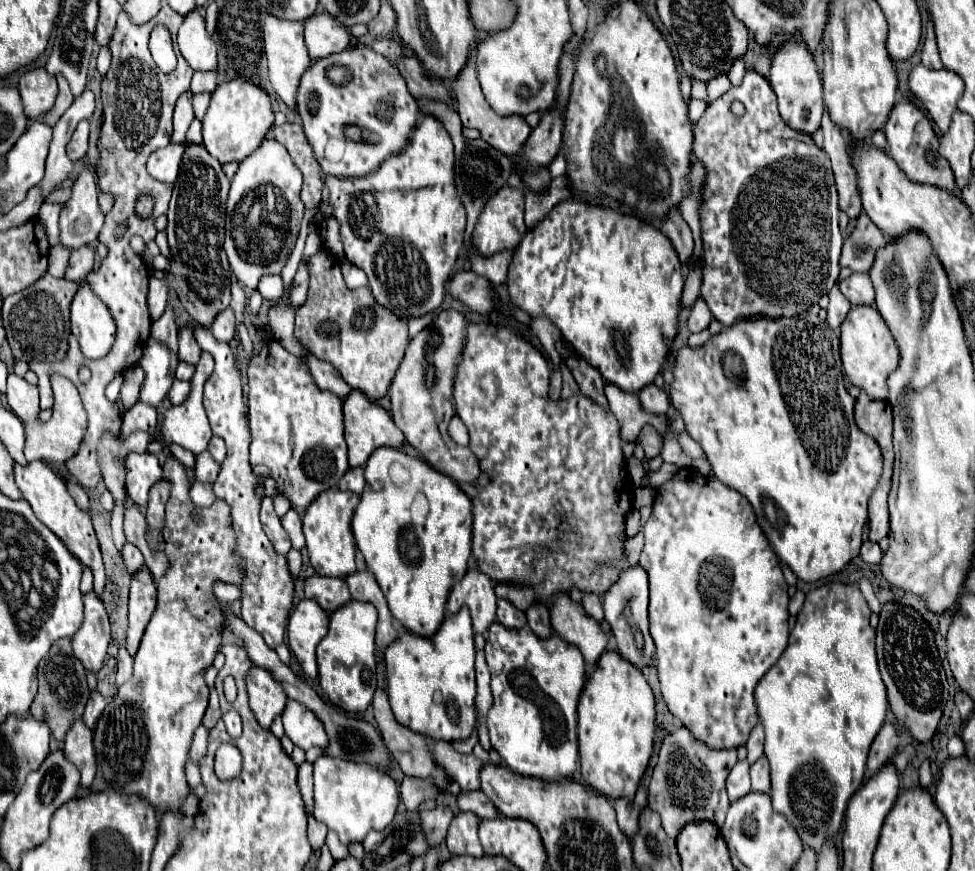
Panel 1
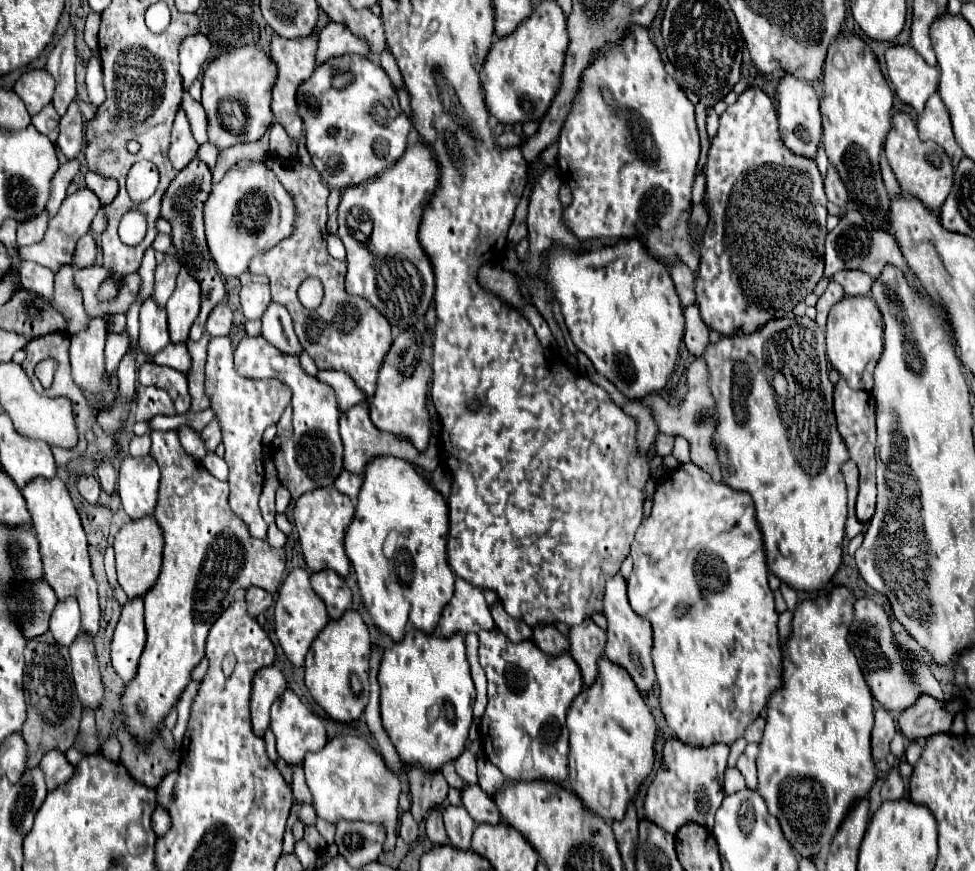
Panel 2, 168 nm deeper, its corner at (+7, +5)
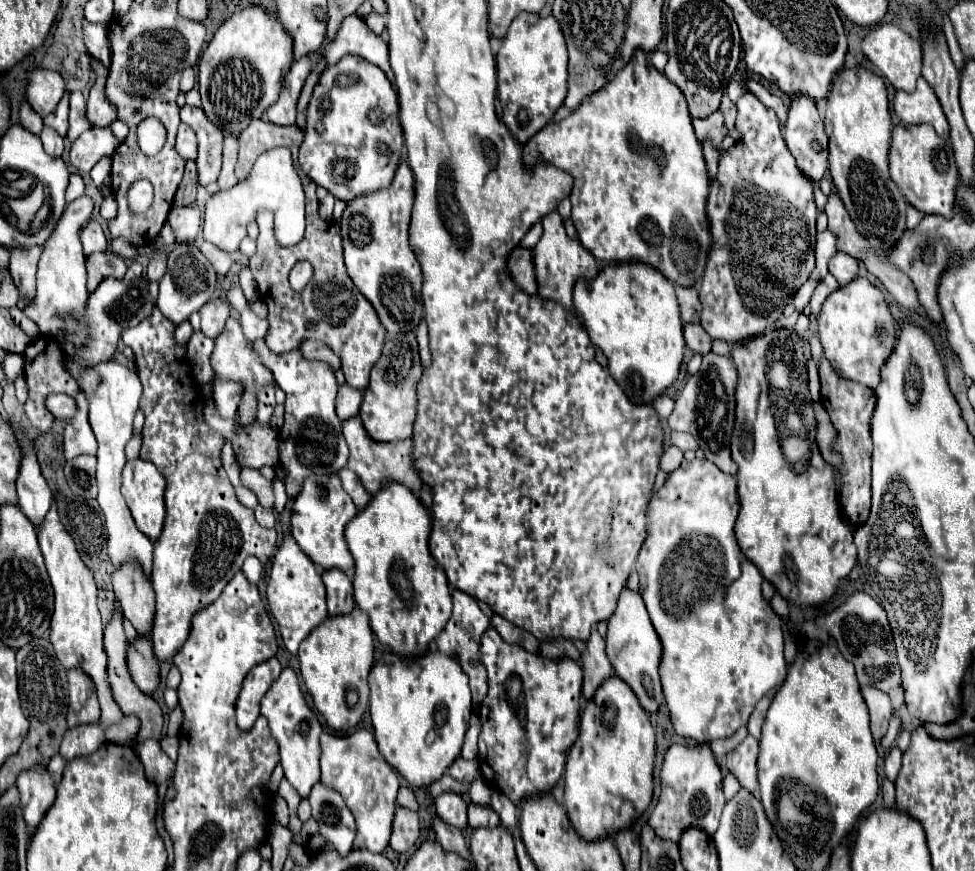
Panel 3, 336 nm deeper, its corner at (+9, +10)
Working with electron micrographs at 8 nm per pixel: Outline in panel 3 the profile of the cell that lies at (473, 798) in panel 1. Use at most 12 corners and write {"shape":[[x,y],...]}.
{"shape":[[469,803],[469,825],[497,827],[489,805]]}

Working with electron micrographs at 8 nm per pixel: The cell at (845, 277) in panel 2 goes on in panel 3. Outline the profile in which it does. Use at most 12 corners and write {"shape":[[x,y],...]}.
{"shape":[[847,253],[829,261],[829,273],[847,285],[857,277],[859,261]]}

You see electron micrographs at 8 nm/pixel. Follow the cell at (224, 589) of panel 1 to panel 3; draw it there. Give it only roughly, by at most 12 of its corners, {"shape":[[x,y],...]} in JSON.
{"shape":[[257,557],[243,563],[243,575],[251,585],[261,581],[263,567]]}

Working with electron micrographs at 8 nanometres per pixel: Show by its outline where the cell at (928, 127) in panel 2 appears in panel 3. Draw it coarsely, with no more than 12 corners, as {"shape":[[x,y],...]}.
{"shape":[[927,81],[897,93],[893,107],[907,125],[929,123],[949,139],[945,113]]}

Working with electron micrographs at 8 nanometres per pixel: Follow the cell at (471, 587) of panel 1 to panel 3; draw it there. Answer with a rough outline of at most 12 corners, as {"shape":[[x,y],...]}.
{"shape":[[453,591],[453,615],[437,649],[459,657],[473,703],[487,693],[479,637],[489,617],[477,601]]}

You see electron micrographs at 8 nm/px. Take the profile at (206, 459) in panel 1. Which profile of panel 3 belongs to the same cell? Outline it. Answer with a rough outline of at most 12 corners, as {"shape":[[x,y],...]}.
{"shape":[[213,383],[213,403],[221,417],[235,417],[241,385]]}

